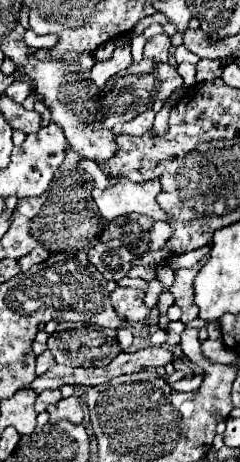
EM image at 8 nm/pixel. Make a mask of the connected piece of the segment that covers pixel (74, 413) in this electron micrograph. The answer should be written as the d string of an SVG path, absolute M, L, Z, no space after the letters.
M77 396L71 398L61 398L59 402L51 404L47 408L49 414L49 422L55 420L69 420L71 424L81 424L83 420L83 410L81 410L81 400Z

